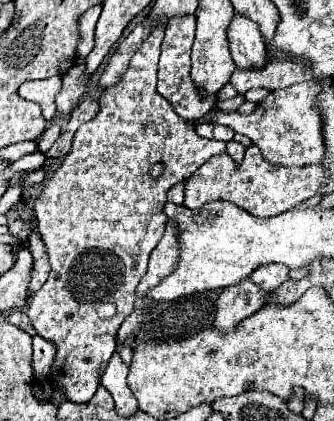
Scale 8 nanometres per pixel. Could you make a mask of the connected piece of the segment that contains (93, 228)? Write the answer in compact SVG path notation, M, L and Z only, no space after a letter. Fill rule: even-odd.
M158 19L158 23L154 25L154 31L144 39L142 47L132 55L130 59L130 67L126 69L126 75L122 75L120 83L116 83L114 87L108 87L104 89L102 97L100 97L100 113L88 121L88 123L82 123L80 129L76 131L74 135L74 143L72 143L72 149L70 153L64 157L62 165L56 169L56 173L46 181L44 189L40 191L38 199L34 201L34 211L36 211L36 221L38 221L38 229L40 229L40 235L46 243L46 249L48 249L48 255L50 255L50 265L52 265L52 271L50 271L50 277L48 281L44 283L44 287L40 291L36 291L32 295L32 303L28 307L28 317L30 317L30 323L32 327L36 329L36 335L40 335L42 339L50 341L56 345L56 357L54 357L54 363L50 367L50 383L54 389L62 391L62 397L66 401L72 401L72 403L86 403L88 399L92 399L92 395L96 393L98 389L98 369L102 363L108 363L108 359L112 357L114 349L116 349L116 333L118 333L118 327L122 325L122 321L132 313L132 305L136 301L136 287L140 283L140 279L144 277L146 273L146 267L148 267L148 257L152 253L152 249L158 245L158 241L162 239L164 235L164 229L166 229L166 221L168 217L162 213L164 209L164 199L166 199L166 191L176 185L176 183L182 183L184 179L188 179L200 165L204 165L210 157L214 155L220 155L220 153L226 153L226 143L224 141L206 141L202 137L198 137L194 133L194 125L180 119L176 115L176 111L172 109L172 105L156 93L156 71L158 71L158 57L160 57L160 43L164 39L164 29L166 29L166 23L162 23L162 19ZM156 163L162 163L164 169L160 173L160 177L152 177L150 175L150 167L156 165Z

